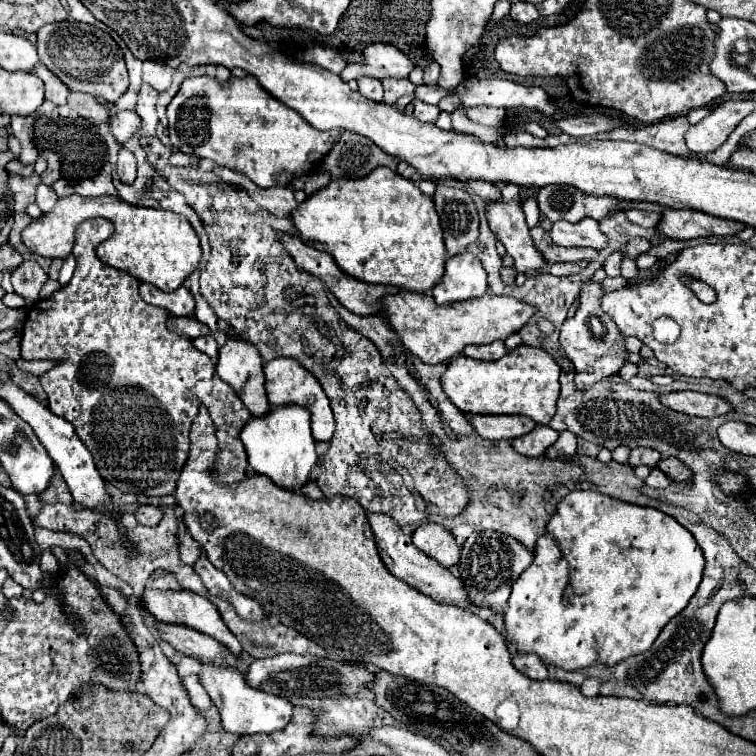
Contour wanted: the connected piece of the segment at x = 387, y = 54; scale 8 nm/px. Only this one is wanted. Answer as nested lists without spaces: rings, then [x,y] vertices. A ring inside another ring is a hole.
[[[371,43],[363,49],[363,61],[361,63],[347,63],[347,67],[341,71],[343,81],[361,79],[361,77],[409,77],[413,69],[413,61],[401,53],[397,47],[387,43]]]

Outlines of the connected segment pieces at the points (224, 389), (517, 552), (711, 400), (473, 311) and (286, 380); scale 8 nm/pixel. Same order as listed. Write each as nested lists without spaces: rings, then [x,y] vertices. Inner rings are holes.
[[[89,219],[77,227],[73,247],[77,267],[73,279],[49,299],[33,303],[21,333],[21,357],[61,359],[57,367],[39,377],[41,387],[47,393],[49,409],[75,427],[81,441],[93,453],[99,475],[119,491],[135,495],[175,493],[179,473],[189,457],[189,429],[201,405],[207,407],[213,419],[221,449],[221,459],[215,459],[213,465],[219,475],[219,483],[243,481],[249,473],[249,463],[239,439],[239,431],[251,417],[249,409],[245,409],[233,387],[215,373],[215,363],[211,357],[205,357],[205,353],[197,351],[191,339],[167,329],[165,323],[169,313],[161,307],[145,303],[139,297],[139,281],[135,277],[97,259],[97,245],[111,235],[113,223],[105,219]]]
[[[475,531],[469,535],[461,549],[459,571],[461,579],[465,581],[465,589],[469,589],[469,597],[473,597],[473,601],[477,601],[479,607],[485,607],[493,611],[497,617],[501,617],[511,593],[511,585],[519,579],[519,575],[531,561],[533,553],[515,537],[497,531]]]
[[[677,391],[677,393],[663,393],[659,395],[659,401],[679,413],[695,415],[695,417],[717,417],[729,413],[733,407],[715,395],[697,393],[697,391]]]
[[[401,291],[383,299],[383,313],[393,331],[401,337],[405,349],[413,351],[421,361],[437,365],[459,355],[467,345],[493,343],[497,339],[505,341],[509,335],[521,331],[521,327],[537,313],[537,307],[503,295],[483,295],[473,301],[437,305],[431,295]]]
[[[271,359],[269,363],[263,365],[265,373],[265,389],[267,389],[267,399],[271,405],[301,405],[311,411],[311,427],[313,427],[313,437],[317,441],[329,441],[335,433],[335,419],[333,411],[329,407],[329,399],[321,387],[321,383],[311,375],[305,367],[301,367],[299,361],[295,359]]]

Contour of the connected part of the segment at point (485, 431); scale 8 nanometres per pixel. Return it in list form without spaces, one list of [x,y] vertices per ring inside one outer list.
[[[481,415],[481,417],[469,417],[471,425],[477,429],[477,433],[483,439],[515,439],[521,435],[531,433],[537,423],[525,415]]]

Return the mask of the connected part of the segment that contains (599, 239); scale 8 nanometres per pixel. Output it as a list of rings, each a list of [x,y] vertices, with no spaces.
[[[585,219],[579,223],[567,223],[557,221],[551,225],[549,235],[555,245],[561,247],[591,247],[591,249],[603,249],[607,245],[607,237],[601,233],[599,223],[593,219]]]

